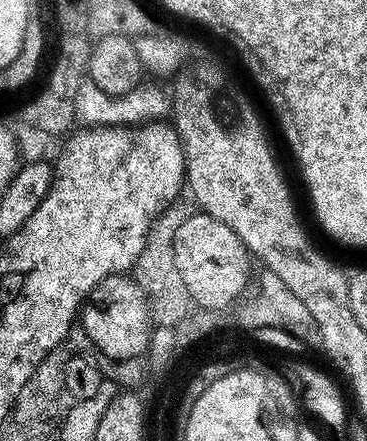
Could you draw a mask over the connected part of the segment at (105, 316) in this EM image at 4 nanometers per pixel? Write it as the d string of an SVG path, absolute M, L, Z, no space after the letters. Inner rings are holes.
M120 275L102 281L81 310L81 324L93 343L107 356L127 360L148 352L153 330L151 307L143 288L130 276Z

